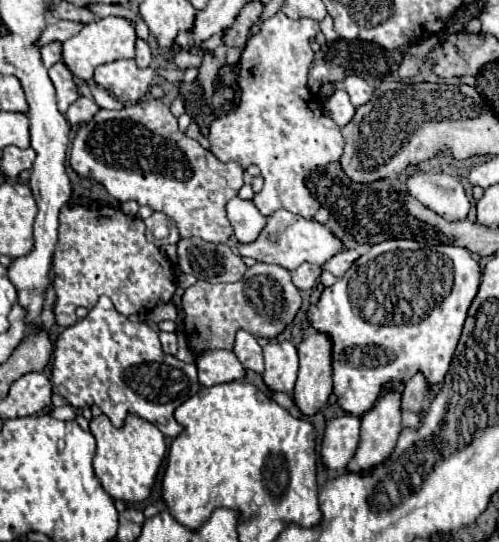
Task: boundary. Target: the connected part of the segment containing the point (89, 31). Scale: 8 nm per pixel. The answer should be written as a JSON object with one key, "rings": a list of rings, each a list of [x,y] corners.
{"rings":[[[108,16],[102,18],[98,22],[90,22],[86,24],[74,38],[66,40],[62,44],[62,62],[68,66],[68,70],[82,78],[82,80],[90,80],[94,74],[94,68],[100,64],[108,64],[114,60],[128,60],[134,58],[134,50],[136,50],[136,26],[132,20],[122,18],[122,16]]]}

